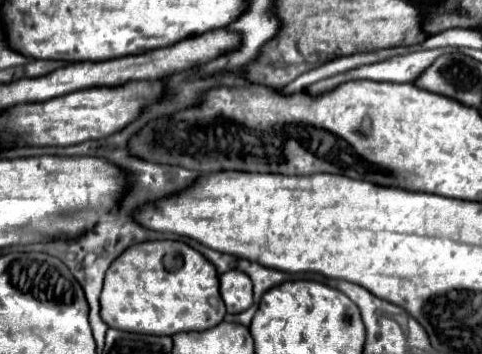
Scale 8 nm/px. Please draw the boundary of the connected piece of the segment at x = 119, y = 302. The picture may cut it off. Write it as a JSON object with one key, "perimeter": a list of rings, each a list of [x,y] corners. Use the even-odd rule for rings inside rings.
{"perimeter":[[[147,241],[123,251],[107,269],[101,293],[101,319],[121,331],[175,335],[181,331],[205,331],[219,325],[225,317],[225,303],[219,295],[217,269],[195,249],[181,241]]]}

